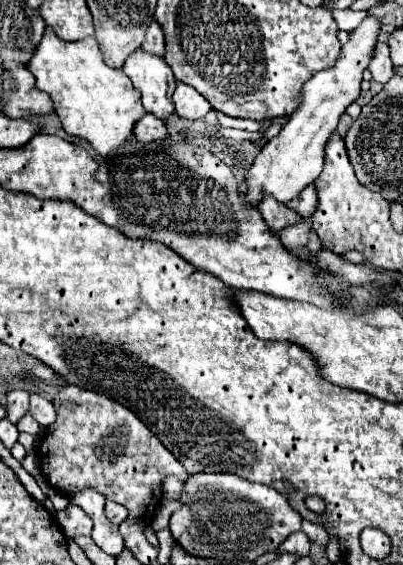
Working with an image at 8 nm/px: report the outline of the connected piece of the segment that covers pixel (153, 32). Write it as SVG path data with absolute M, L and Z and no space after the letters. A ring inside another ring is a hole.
M156 20L148 26L148 30L146 30L146 40L144 40L142 48L144 48L146 52L164 56L164 32L162 32L162 28L160 28L160 24L158 24Z

